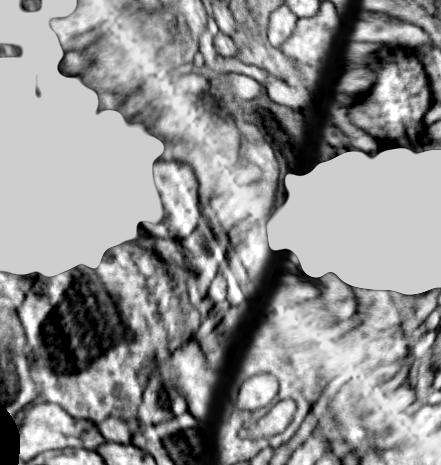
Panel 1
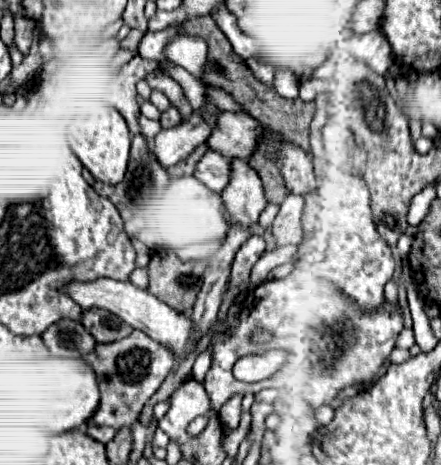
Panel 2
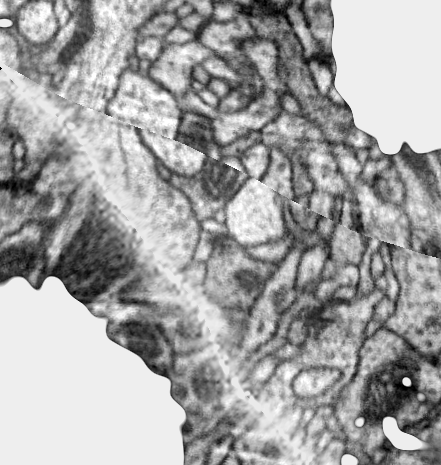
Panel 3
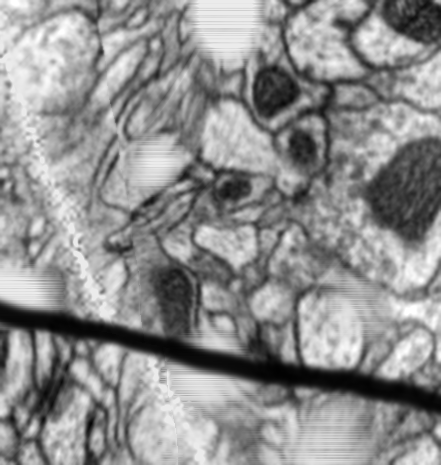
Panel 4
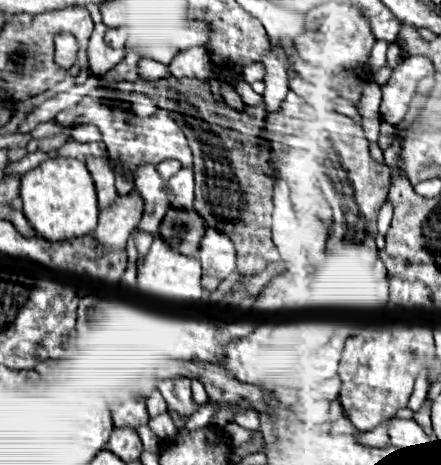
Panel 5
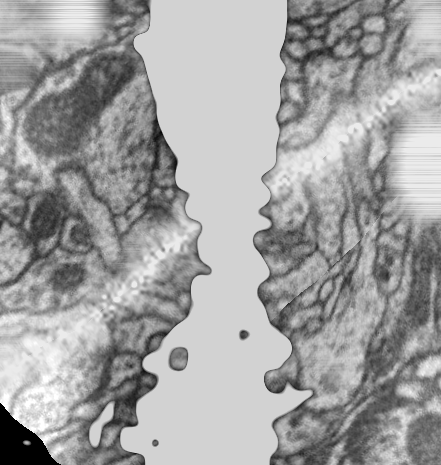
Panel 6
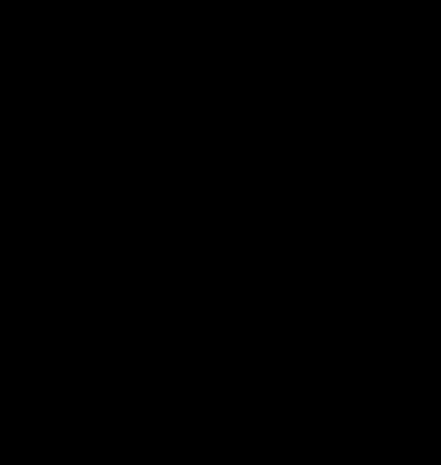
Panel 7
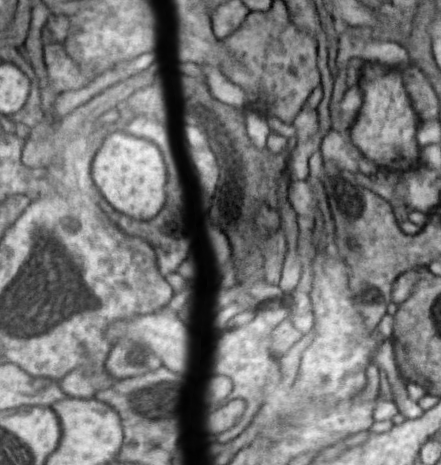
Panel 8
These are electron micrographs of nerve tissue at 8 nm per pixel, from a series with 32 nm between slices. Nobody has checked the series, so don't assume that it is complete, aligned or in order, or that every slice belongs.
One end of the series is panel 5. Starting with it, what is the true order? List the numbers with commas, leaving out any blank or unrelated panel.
5, 4, 1, 8, 2, 3, 6

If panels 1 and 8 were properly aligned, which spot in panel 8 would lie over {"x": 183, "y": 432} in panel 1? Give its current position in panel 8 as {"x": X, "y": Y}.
{"x": 157, "y": 386}

